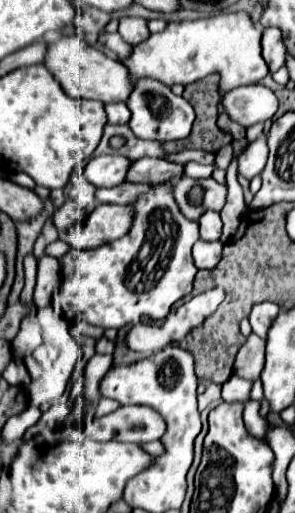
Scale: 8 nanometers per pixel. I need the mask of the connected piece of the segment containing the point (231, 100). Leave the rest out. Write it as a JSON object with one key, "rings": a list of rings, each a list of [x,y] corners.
{"rings":[[[245,85],[225,95],[225,109],[229,117],[245,127],[271,119],[277,111],[277,97],[263,85]]]}

